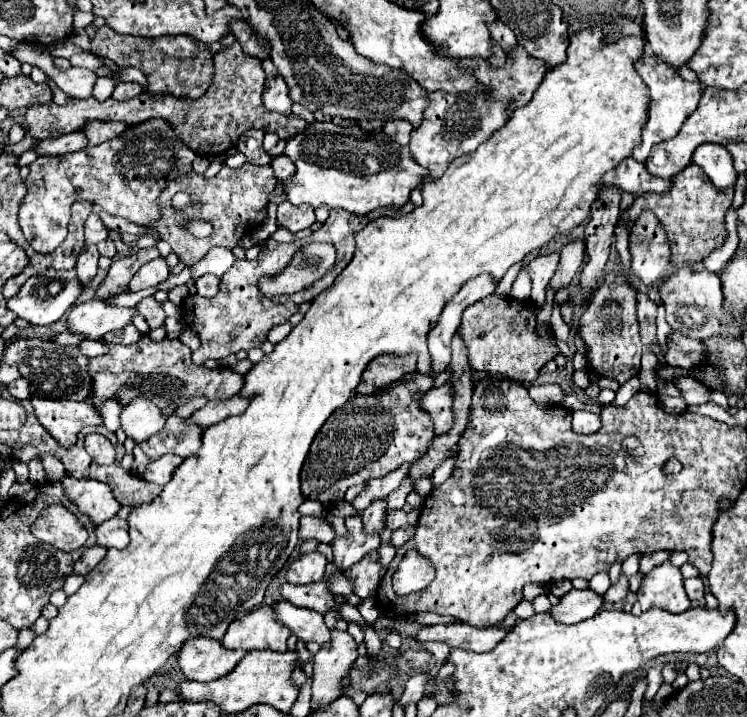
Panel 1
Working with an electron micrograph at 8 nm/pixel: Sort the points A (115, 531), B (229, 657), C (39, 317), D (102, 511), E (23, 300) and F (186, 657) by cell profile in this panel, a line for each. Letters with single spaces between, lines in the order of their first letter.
A
B F
C E
D

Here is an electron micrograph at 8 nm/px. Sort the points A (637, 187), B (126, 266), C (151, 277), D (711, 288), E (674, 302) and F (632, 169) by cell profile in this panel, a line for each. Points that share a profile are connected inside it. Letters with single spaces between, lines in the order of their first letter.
A F
B
C
D E

